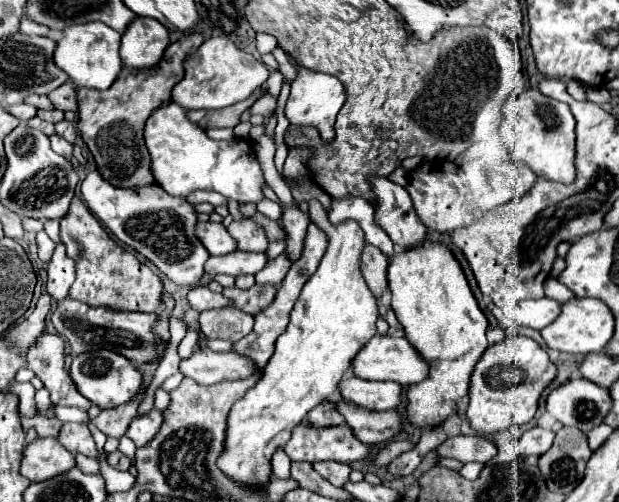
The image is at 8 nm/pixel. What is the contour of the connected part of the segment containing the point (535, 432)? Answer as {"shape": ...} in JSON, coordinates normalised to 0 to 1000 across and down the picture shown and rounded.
{"shape":[[[863,849],[859,857],[843,865],[840,900],[847,908],[876,908],[892,888],[892,876],[895,876],[895,861],[892,857]]]}

